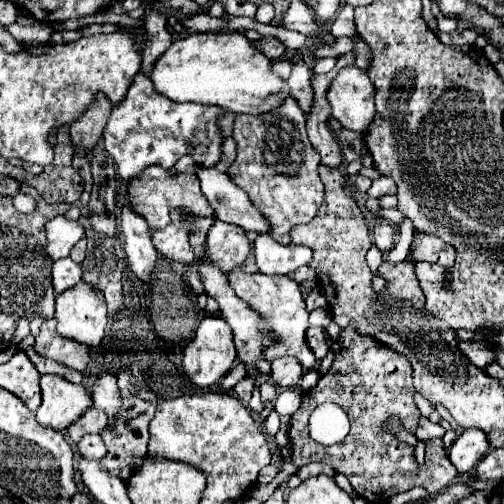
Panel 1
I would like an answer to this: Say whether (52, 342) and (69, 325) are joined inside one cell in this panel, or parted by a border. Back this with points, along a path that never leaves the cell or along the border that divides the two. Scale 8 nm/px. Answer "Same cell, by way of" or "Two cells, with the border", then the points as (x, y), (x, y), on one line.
Two cells, with the border (54, 319), (57, 322), (57, 332), (62, 337), (76, 341), (77, 344), (88, 345), (88, 347), (94, 350)

